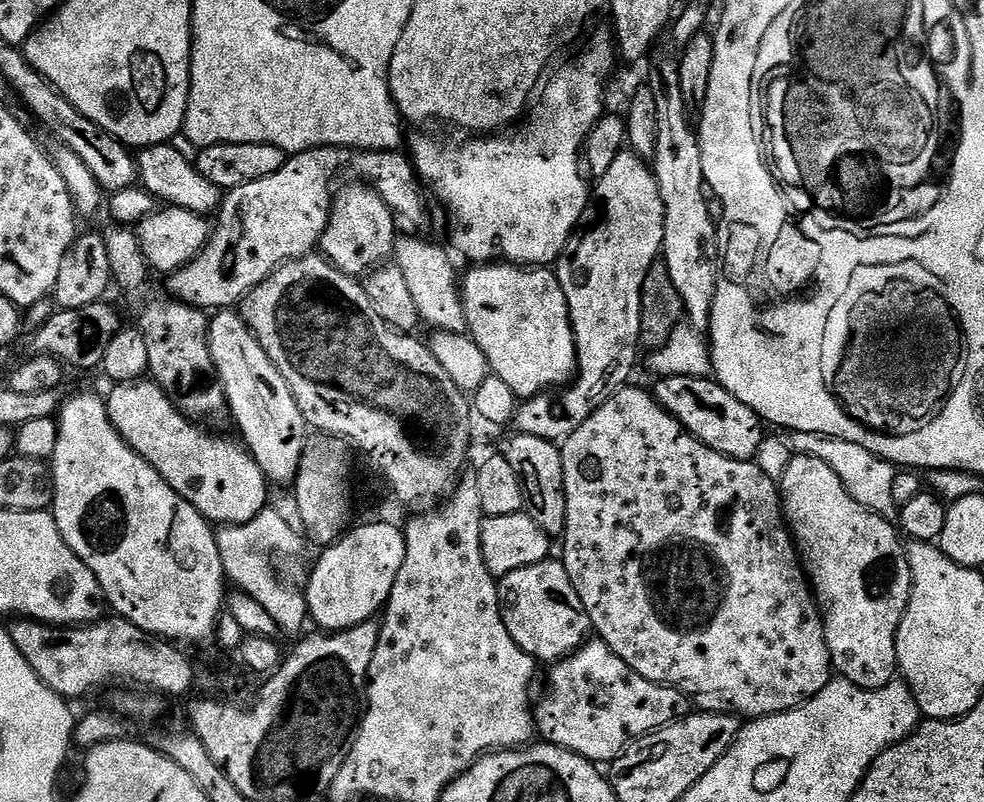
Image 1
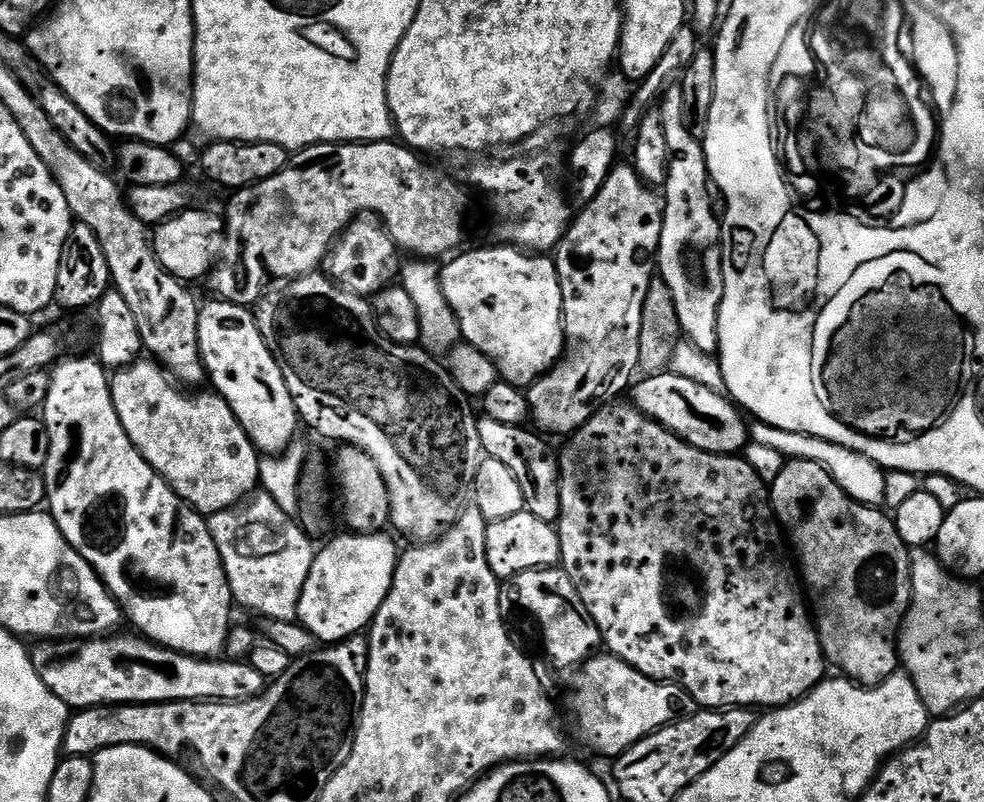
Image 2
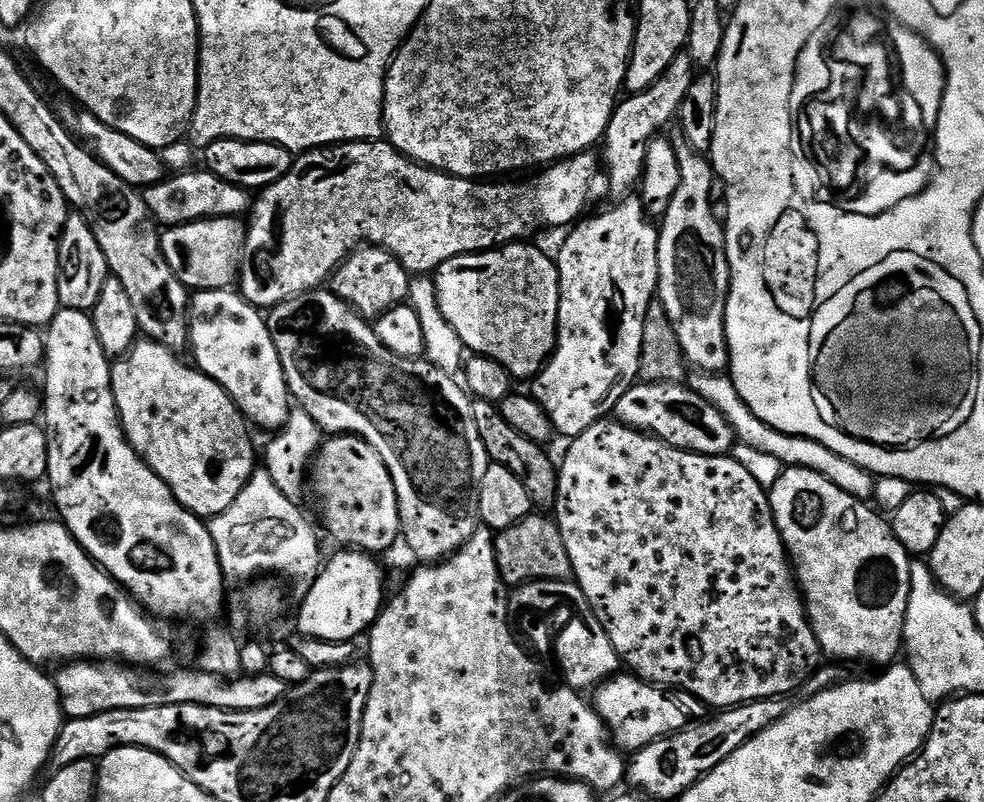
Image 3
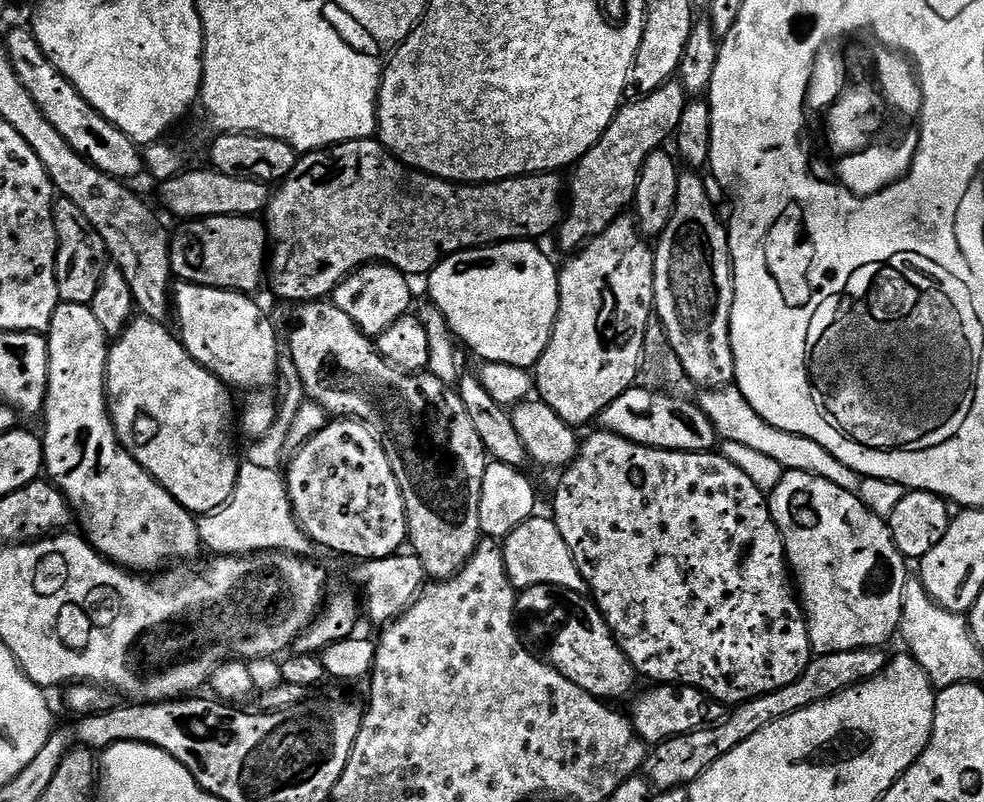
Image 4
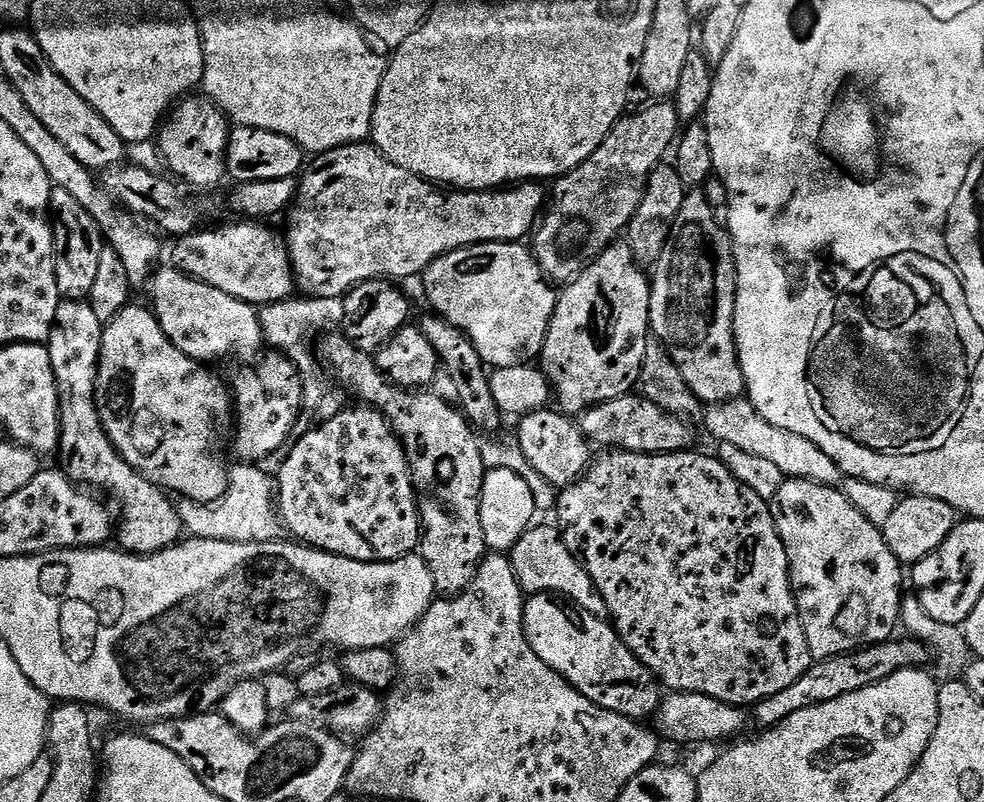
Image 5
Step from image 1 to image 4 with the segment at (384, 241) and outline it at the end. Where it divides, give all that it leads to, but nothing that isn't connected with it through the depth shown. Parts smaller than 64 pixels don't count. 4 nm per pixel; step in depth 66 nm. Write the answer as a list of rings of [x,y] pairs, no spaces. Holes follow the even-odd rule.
[[[383,262],[363,264],[332,291],[330,300],[338,310],[342,310],[342,314],[346,314],[346,318],[350,318],[350,322],[354,322],[362,334],[375,338],[390,330],[398,318],[413,311],[412,284],[413,281],[394,266]]]

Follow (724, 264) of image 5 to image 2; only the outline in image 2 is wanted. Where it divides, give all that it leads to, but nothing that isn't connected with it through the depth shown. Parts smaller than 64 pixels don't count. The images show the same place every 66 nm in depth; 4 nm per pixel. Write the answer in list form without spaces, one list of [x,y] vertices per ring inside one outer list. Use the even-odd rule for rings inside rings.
[[[673,82],[665,88],[658,110],[662,114],[662,130],[666,130],[669,155],[668,176],[662,185],[664,221],[658,253],[658,276],[666,282],[666,286],[670,286],[670,294],[674,296],[674,310],[678,310],[678,322],[683,339],[698,350],[712,354],[718,349],[718,310],[722,306],[724,275],[720,248],[720,221],[716,220],[712,209],[713,193],[708,192],[708,188],[710,189],[708,163],[701,137],[690,134],[690,130],[686,130],[682,110],[682,90],[679,83]]]

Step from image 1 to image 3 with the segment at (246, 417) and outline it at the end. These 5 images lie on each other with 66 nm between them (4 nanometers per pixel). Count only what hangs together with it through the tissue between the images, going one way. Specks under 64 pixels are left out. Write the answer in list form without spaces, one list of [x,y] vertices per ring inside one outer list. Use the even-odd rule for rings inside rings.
[[[236,290],[197,291],[188,310],[188,338],[195,367],[223,386],[255,427],[284,427],[290,411],[290,393],[261,309],[249,304]]]

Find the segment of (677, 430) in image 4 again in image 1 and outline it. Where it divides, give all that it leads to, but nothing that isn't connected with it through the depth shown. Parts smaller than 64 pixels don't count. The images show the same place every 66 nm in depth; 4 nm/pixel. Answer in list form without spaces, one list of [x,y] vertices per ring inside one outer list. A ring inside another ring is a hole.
[[[669,376],[655,381],[656,401],[675,418],[694,438],[698,438],[710,450],[726,454],[735,460],[755,461],[759,447],[766,437],[765,421],[746,402],[734,398],[715,379],[706,376]]]

